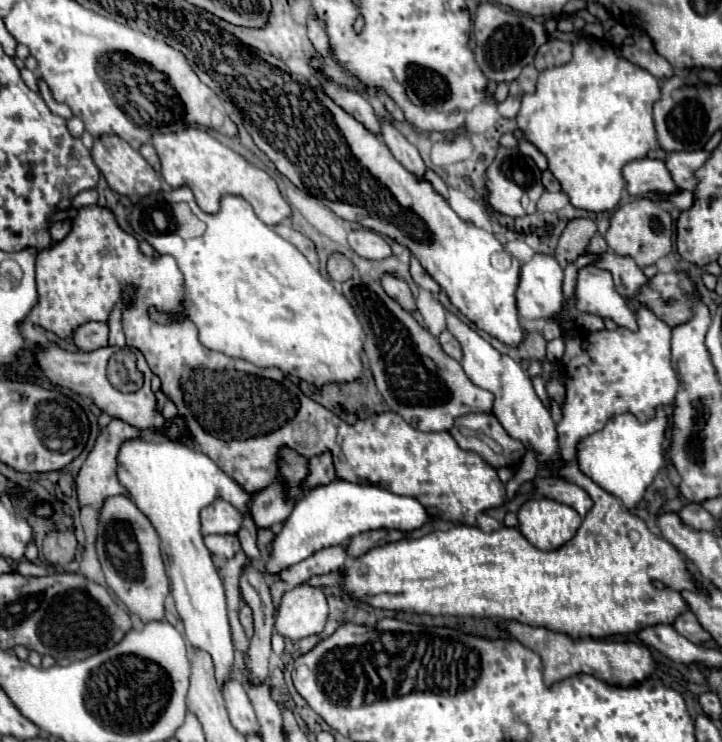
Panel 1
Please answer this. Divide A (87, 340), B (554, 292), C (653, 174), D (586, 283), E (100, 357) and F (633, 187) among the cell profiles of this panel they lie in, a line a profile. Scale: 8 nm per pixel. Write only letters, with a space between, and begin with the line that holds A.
A
B
C F
D
E

